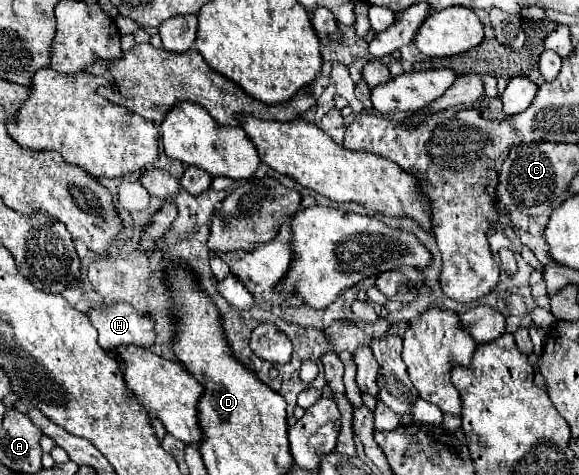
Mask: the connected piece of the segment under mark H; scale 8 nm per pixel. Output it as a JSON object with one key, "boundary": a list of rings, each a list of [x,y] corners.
{"boundary":[[[116,302],[86,312],[92,326],[98,330],[100,346],[116,358],[118,346],[152,348],[156,342],[154,318],[140,314],[126,302]]]}

